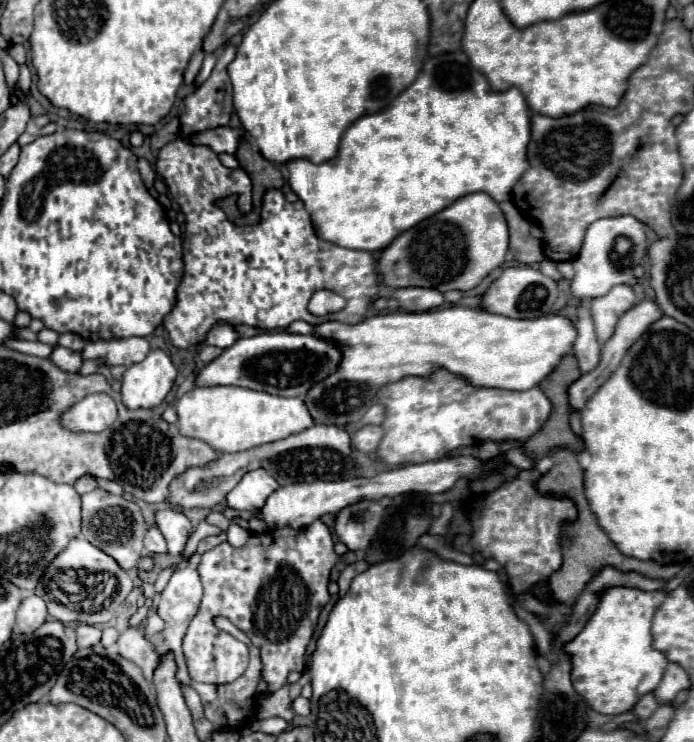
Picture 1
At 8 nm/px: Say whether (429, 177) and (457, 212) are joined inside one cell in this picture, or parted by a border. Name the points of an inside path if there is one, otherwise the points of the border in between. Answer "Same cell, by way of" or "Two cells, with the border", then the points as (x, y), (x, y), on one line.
Two cells, with the border (417, 225), (429, 219), (432, 215), (436, 215), (437, 212), (443, 211), (446, 207), (452, 205), (454, 201), (472, 193), (488, 193), (495, 201)

